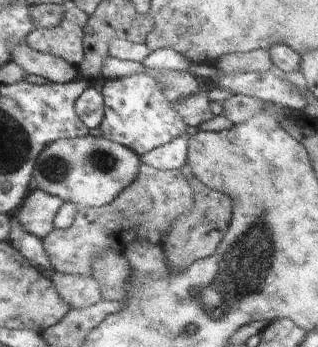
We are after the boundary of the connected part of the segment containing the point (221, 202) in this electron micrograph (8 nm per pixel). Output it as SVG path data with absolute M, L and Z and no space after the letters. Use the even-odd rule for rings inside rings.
M187 163L179 171L193 191L193 207L189 212L177 215L171 221L171 225L165 229L165 237L160 244L161 251L165 255L167 271L171 275L179 275L179 273L187 271L187 267L190 267L191 263L211 257L218 251L219 243L223 240L225 231L229 227L233 204L229 195L208 189L201 181L198 181Z

